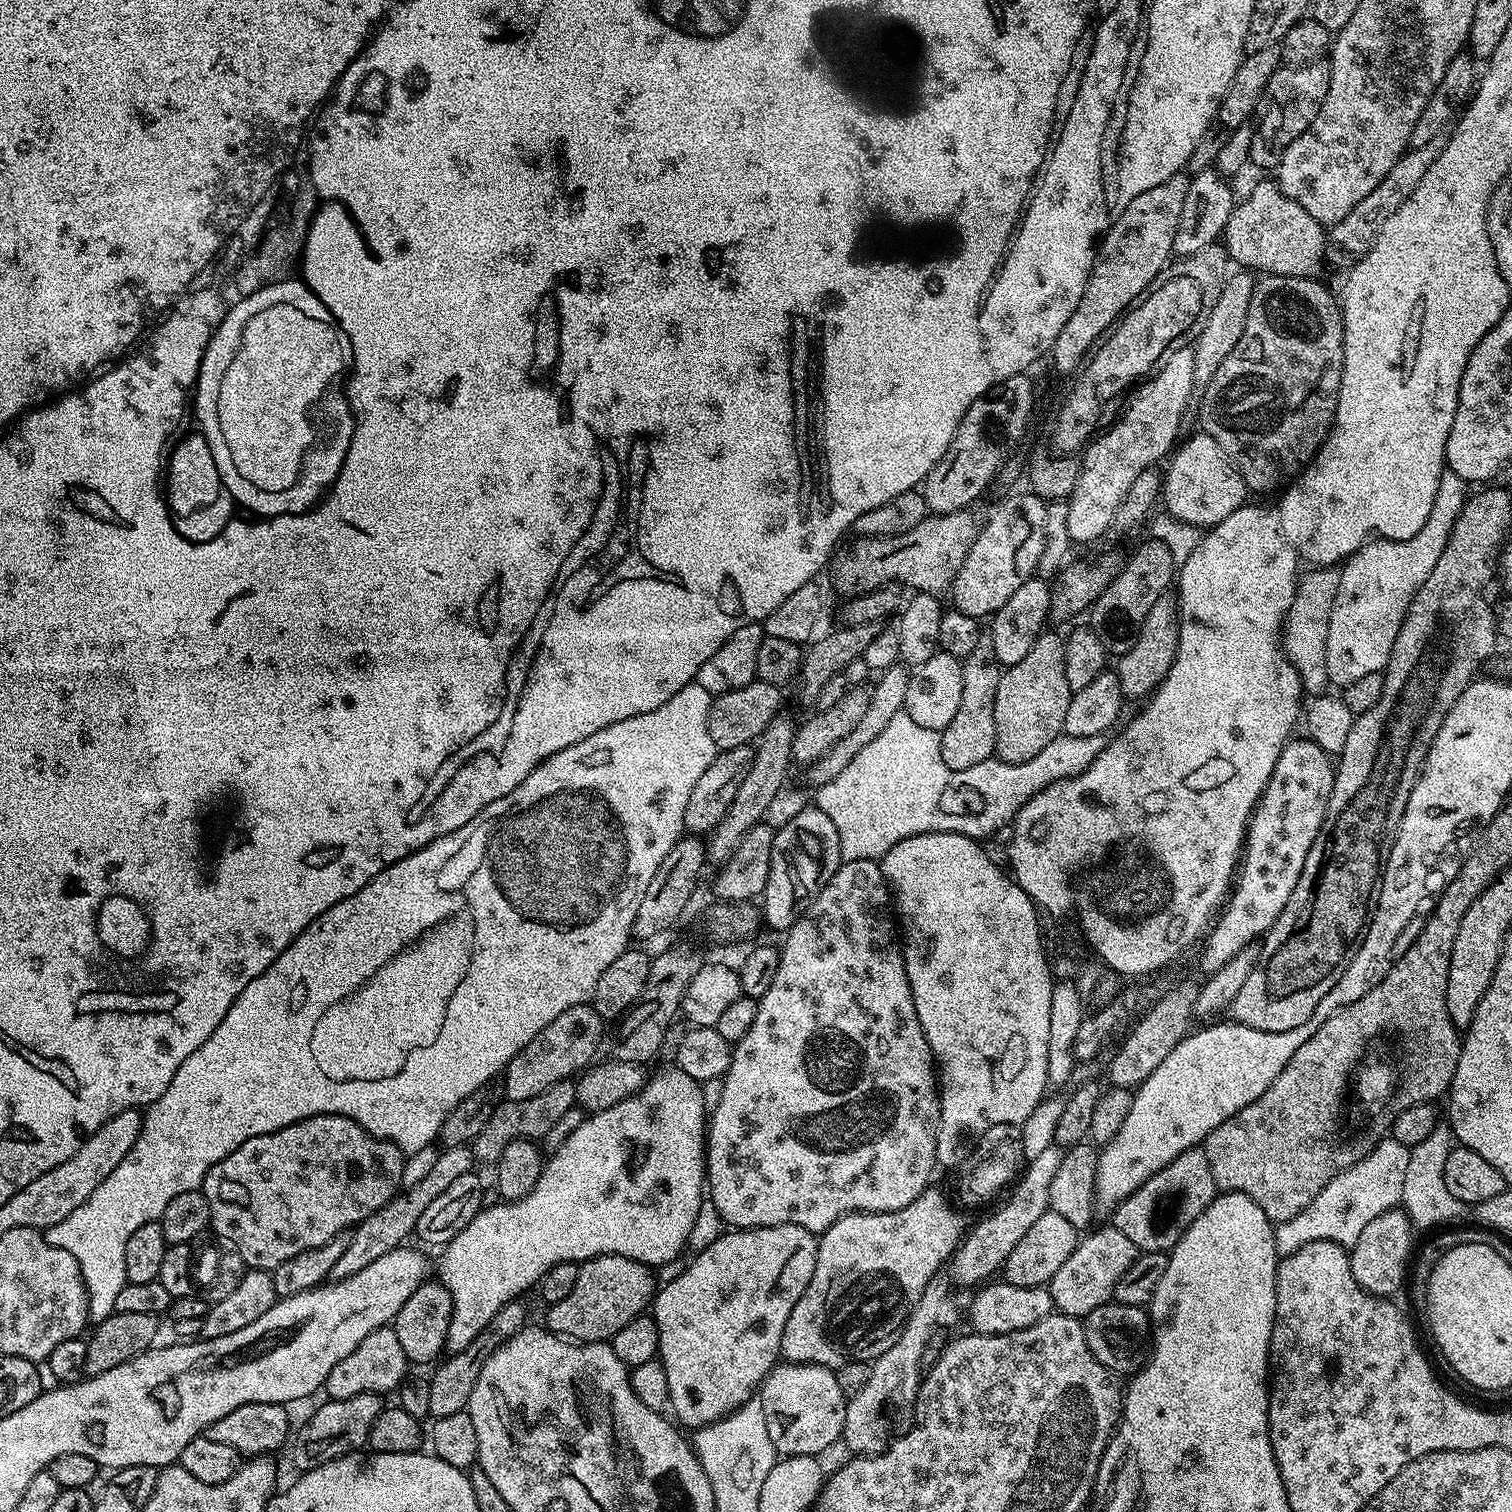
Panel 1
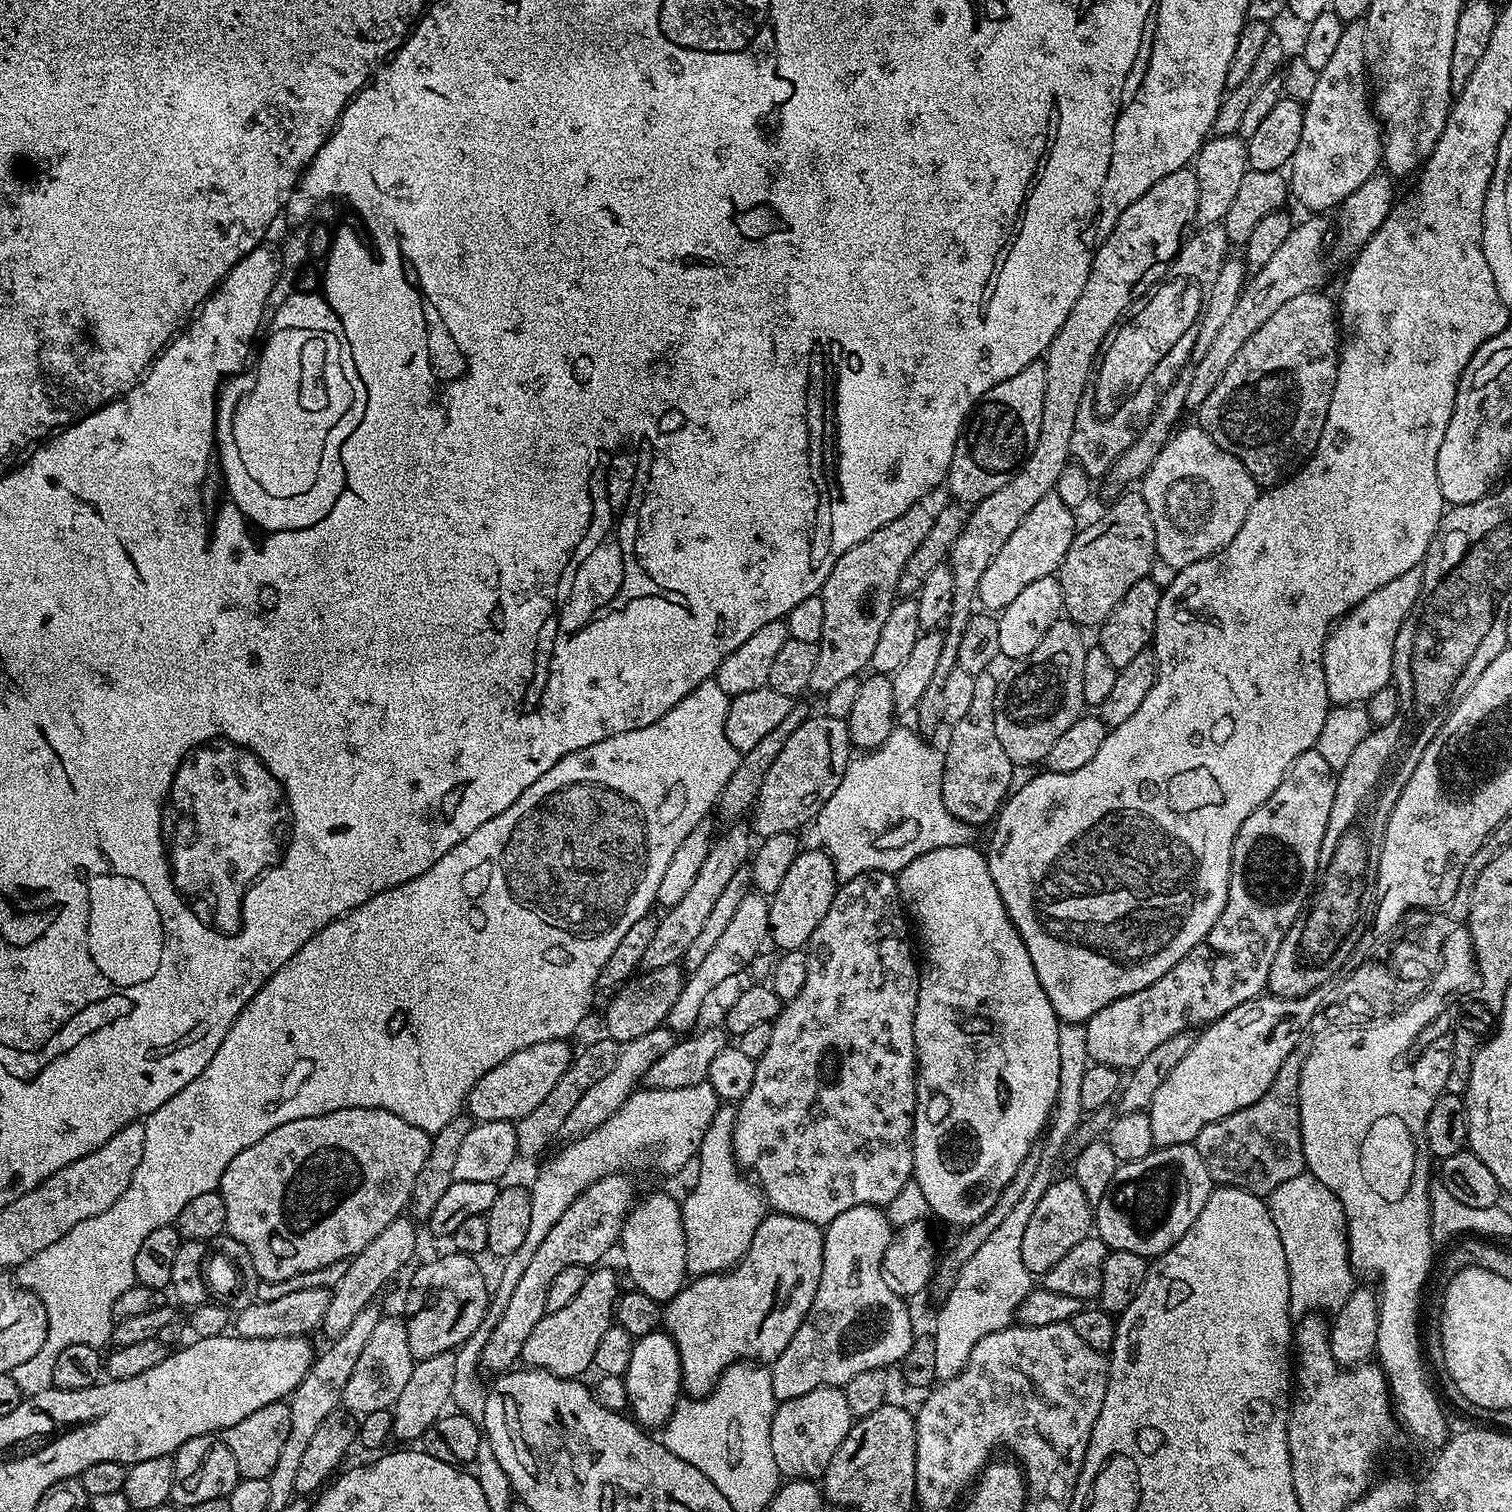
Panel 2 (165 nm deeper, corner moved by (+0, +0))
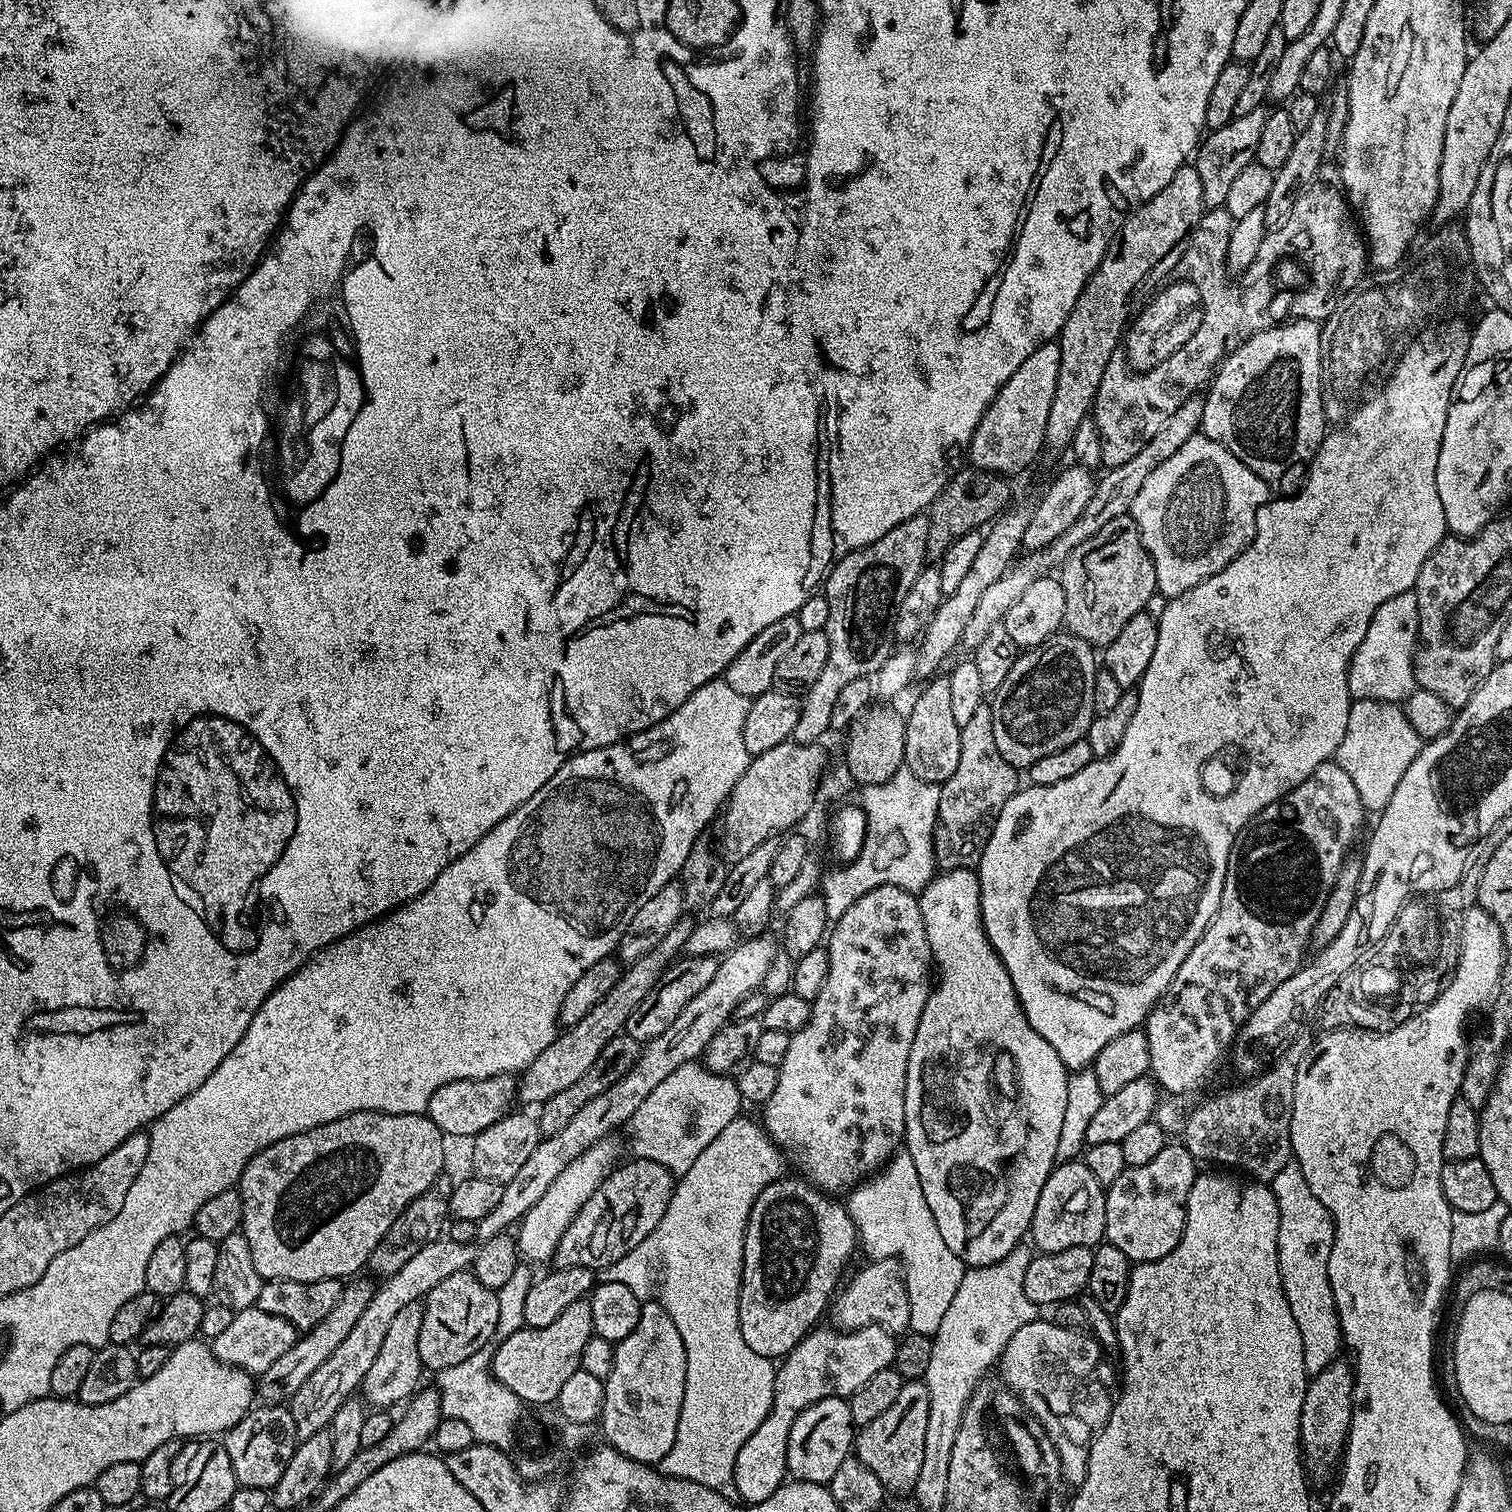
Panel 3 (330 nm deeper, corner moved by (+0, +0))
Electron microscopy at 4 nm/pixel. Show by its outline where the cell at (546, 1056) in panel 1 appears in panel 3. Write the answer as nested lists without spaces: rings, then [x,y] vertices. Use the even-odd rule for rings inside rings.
[[[498,1074],[477,1080],[459,1080],[434,1090],[426,1115],[440,1127],[445,1137],[465,1136],[465,1138],[471,1138],[477,1136],[482,1130],[486,1130],[486,1126],[494,1126],[494,1122],[498,1122],[508,1115],[517,1096],[518,1080],[512,1074]]]

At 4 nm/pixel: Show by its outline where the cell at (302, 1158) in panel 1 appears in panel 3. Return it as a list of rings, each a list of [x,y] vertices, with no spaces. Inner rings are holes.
[[[351,1112],[348,1116],[338,1118],[334,1122],[326,1122],[322,1126],[314,1126],[305,1132],[294,1134],[290,1138],[282,1138],[282,1142],[274,1142],[259,1152],[242,1170],[238,1181],[238,1191],[242,1198],[242,1222],[240,1231],[250,1246],[250,1258],[254,1258],[254,1270],[258,1270],[261,1281],[289,1280],[290,1282],[318,1282],[319,1280],[340,1280],[357,1275],[359,1268],[367,1265],[370,1254],[378,1242],[382,1242],[382,1234],[390,1230],[394,1218],[406,1210],[414,1198],[422,1193],[442,1175],[444,1168],[444,1143],[446,1137],[432,1119],[426,1114],[390,1114],[389,1112]]]

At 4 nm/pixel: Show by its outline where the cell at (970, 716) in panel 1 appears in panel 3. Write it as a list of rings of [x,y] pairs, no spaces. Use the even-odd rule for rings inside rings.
[[[987,703],[980,704],[978,710],[974,710],[970,722],[966,722],[966,726],[962,726],[960,732],[958,768],[940,785],[940,801],[936,811],[940,831],[939,851],[941,848],[952,855],[939,857],[939,867],[944,870],[972,868],[979,861],[980,855],[988,845],[1002,806],[1006,806],[1006,802],[1018,791],[1017,769],[1013,768],[1010,762],[1006,762],[1006,758],[1002,758],[1002,753],[998,751],[994,742],[991,707]]]

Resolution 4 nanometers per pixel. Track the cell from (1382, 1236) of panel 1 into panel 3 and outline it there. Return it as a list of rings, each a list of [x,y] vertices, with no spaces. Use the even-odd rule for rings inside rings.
[[[1344,1358],[1333,1360],[1330,1366],[1326,1366],[1326,1370],[1309,1379],[1300,1415],[1300,1451],[1305,1473],[1313,1481],[1324,1480],[1331,1472],[1333,1475],[1341,1459],[1344,1441],[1348,1439],[1348,1427],[1352,1421],[1353,1379],[1353,1369]]]

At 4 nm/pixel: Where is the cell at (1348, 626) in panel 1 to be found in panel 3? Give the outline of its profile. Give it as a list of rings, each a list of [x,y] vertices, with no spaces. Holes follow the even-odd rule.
[[[1415,591],[1394,594],[1382,602],[1366,626],[1366,638],[1354,650],[1348,667],[1348,689],[1353,700],[1403,702],[1416,691],[1416,646],[1418,643],[1418,598]]]

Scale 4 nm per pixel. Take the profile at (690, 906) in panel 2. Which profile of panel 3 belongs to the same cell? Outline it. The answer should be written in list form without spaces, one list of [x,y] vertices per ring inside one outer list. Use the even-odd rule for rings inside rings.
[[[681,918],[674,930],[670,930],[670,934],[666,934],[666,938],[662,938],[662,942],[654,946],[654,950],[650,950],[650,954],[642,954],[642,958],[623,969],[618,983],[608,991],[606,998],[602,998],[602,1002],[598,1002],[598,1006],[591,1008],[590,1014],[586,1014],[582,1022],[578,1022],[573,1028],[564,1028],[556,1040],[550,1042],[550,1046],[546,1046],[546,1050],[542,1050],[542,1054],[538,1054],[538,1058],[534,1058],[534,1062],[530,1062],[528,1067],[519,1073],[519,1103],[533,1106],[545,1104],[547,1100],[554,1098],[554,1094],[566,1090],[566,1086],[574,1086],[574,1082],[578,1082],[578,1078],[582,1078],[582,1074],[586,1074],[586,1070],[594,1066],[594,1058],[602,1054],[606,1042],[627,1029],[630,1014],[634,1014],[634,1006],[638,1006],[638,1002],[642,1002],[642,998],[650,994],[650,990],[660,981],[661,974],[669,964],[683,953],[686,938],[690,938],[693,927],[693,921]]]

